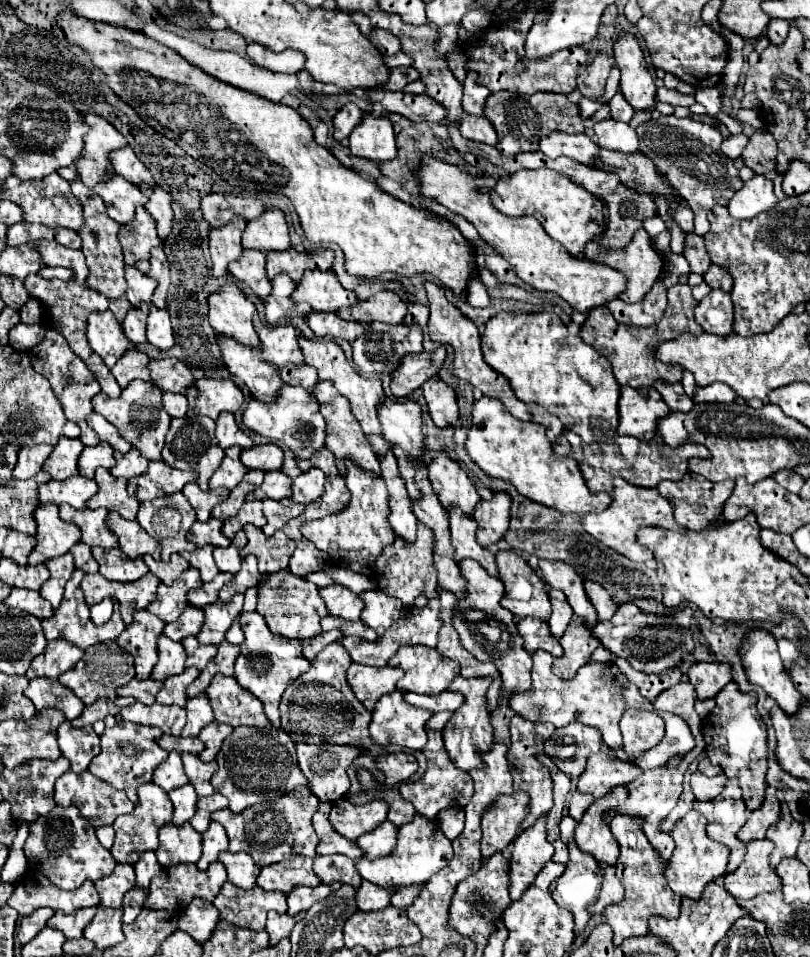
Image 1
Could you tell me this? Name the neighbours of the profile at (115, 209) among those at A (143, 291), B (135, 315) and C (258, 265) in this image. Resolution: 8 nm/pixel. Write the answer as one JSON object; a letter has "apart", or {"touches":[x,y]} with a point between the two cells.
{"A":"apart","B":"apart","C":"apart"}

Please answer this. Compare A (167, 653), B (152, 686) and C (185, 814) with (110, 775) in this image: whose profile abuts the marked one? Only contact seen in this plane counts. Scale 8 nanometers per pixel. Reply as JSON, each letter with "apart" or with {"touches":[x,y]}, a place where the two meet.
{"A":"apart","B":"apart","C":"apart"}

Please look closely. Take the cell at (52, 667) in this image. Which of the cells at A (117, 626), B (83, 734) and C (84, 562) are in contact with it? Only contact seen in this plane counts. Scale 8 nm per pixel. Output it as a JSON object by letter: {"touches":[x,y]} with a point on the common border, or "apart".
{"A":{"touches":[68,642]},"B":"apart","C":"apart"}

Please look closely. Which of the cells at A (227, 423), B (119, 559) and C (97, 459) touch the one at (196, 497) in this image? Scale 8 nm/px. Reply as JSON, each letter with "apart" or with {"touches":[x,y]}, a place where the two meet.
{"A":"apart","B":"apart","C":"apart"}

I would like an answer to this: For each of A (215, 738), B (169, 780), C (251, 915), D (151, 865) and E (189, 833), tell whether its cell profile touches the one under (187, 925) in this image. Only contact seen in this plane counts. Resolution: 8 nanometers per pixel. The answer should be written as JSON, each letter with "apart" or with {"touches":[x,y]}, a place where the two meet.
{"A":"apart","B":"apart","C":{"touches":[217,909]},"D":"apart","E":"apart"}

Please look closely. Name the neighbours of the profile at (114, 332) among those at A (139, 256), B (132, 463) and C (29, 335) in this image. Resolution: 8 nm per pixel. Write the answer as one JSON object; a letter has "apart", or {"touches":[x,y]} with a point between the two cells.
{"A":"apart","B":"apart","C":"apart"}

